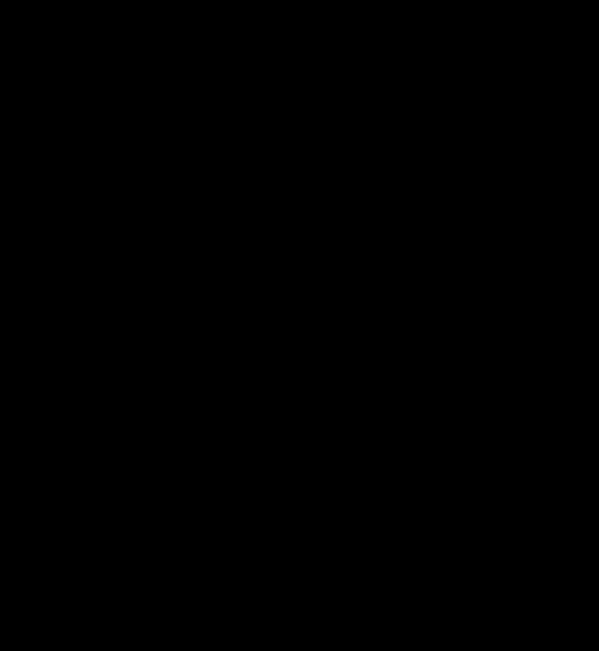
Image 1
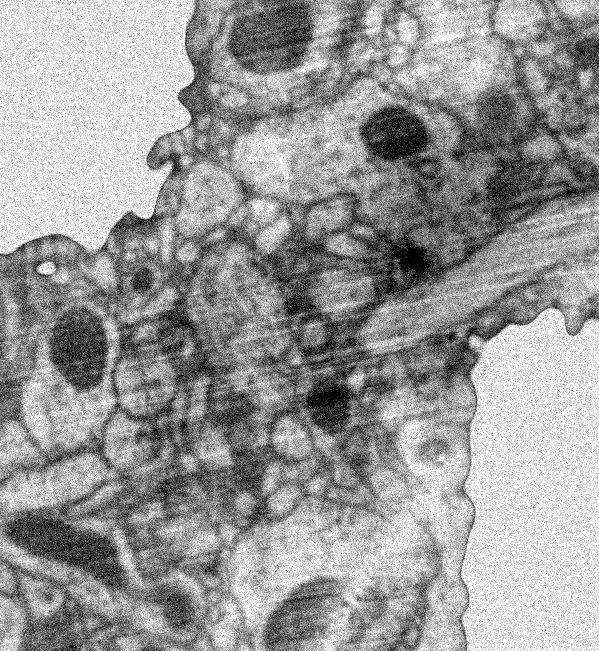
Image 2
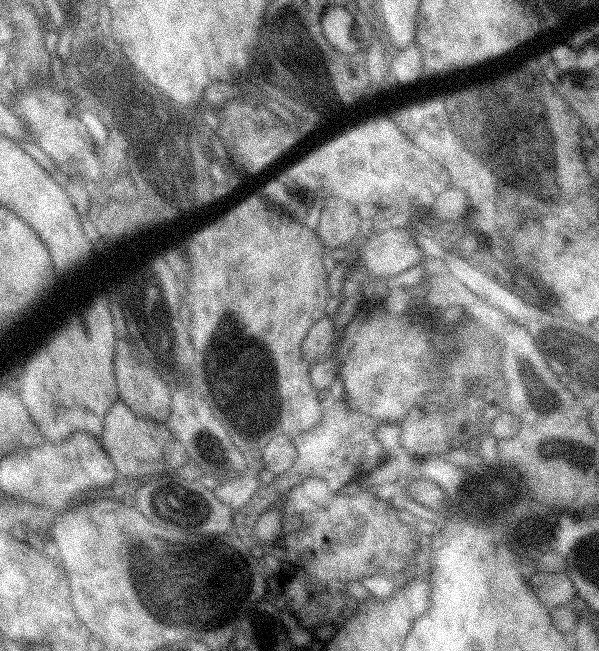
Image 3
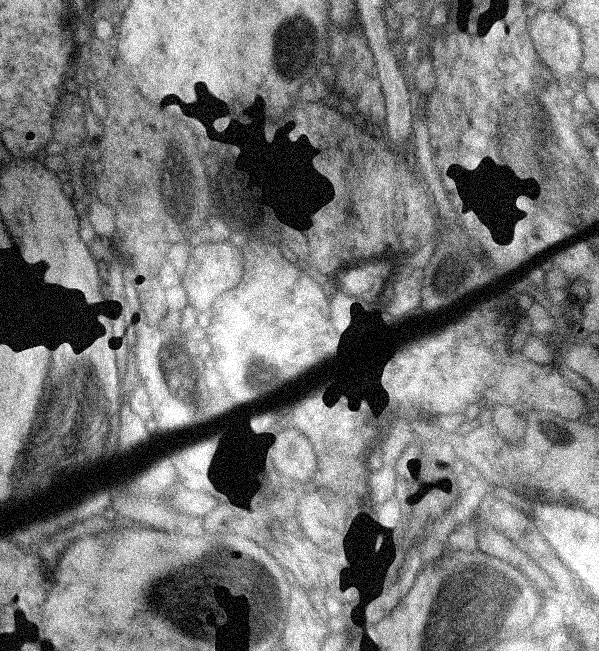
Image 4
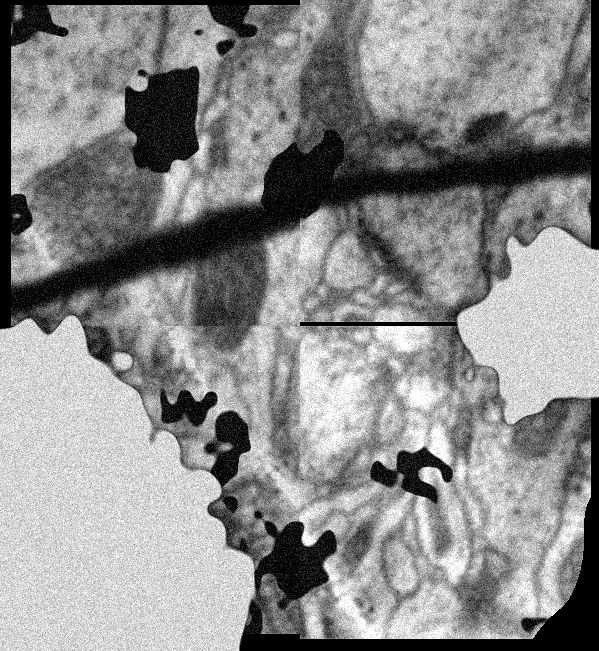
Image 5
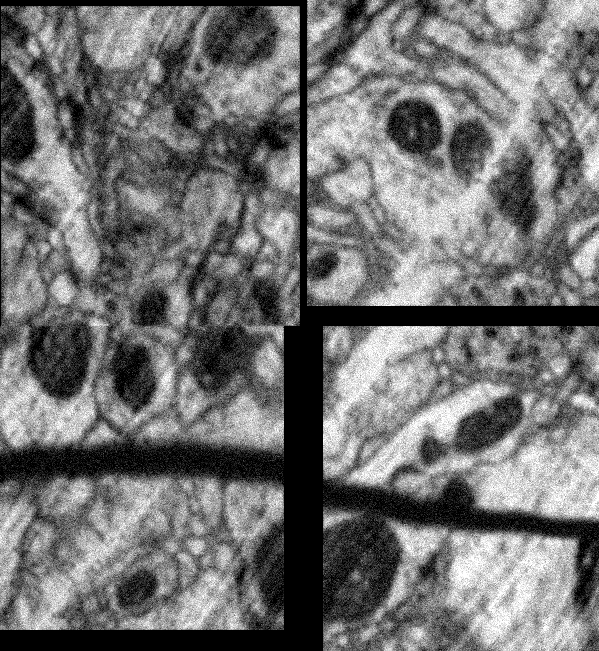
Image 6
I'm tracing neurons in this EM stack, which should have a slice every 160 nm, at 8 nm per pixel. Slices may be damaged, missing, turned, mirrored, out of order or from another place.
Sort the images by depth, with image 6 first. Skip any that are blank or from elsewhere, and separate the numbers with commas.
6, 2, 3, 5, 4

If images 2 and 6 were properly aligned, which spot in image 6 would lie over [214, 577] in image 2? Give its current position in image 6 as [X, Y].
[213, 501]

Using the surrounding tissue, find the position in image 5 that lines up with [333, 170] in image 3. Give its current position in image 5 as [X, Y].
[401, 221]

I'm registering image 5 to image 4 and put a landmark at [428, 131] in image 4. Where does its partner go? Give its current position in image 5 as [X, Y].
[510, 213]

